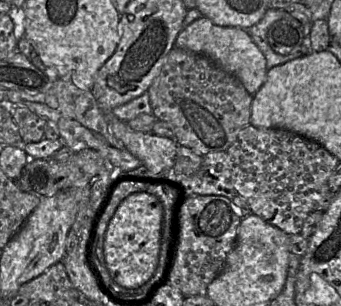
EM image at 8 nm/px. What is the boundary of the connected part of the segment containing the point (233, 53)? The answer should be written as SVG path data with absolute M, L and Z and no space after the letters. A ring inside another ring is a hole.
M200 17L181 30L175 47L207 56L220 68L238 78L252 96L266 80L266 58L246 29L218 26L210 19Z

